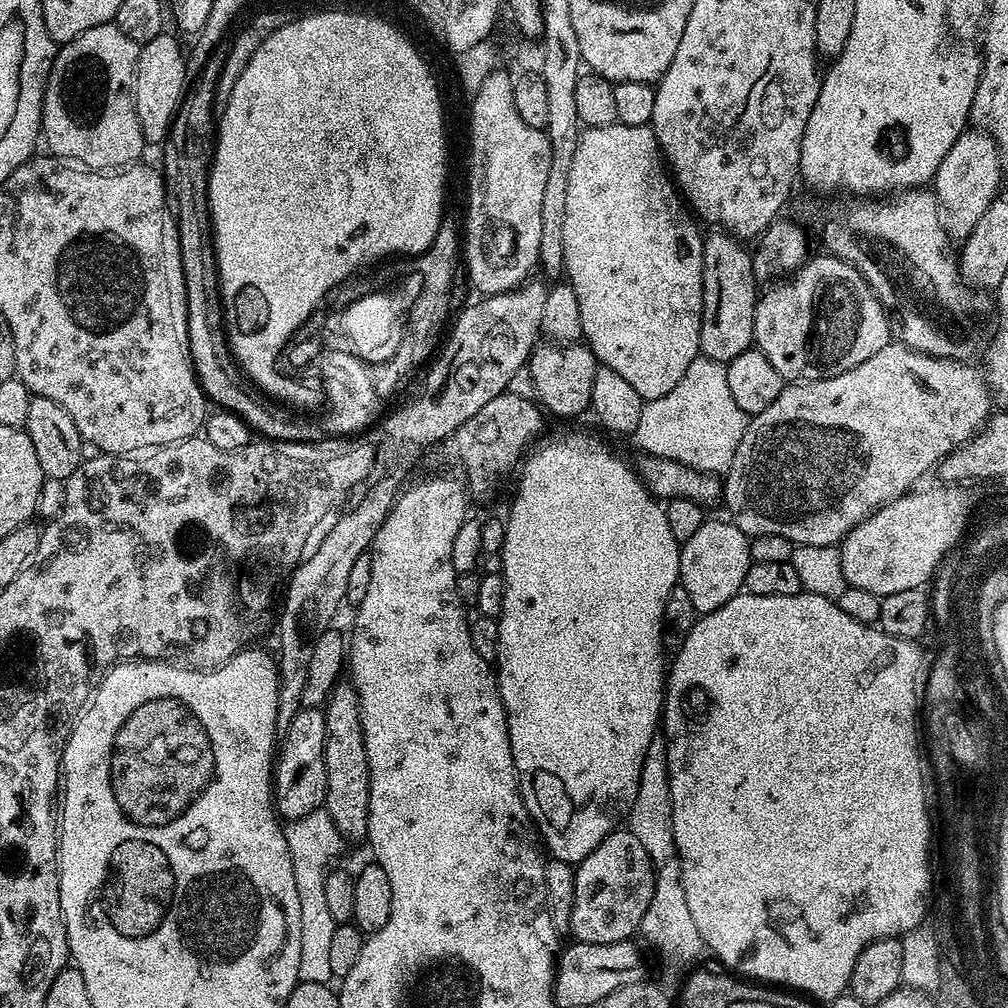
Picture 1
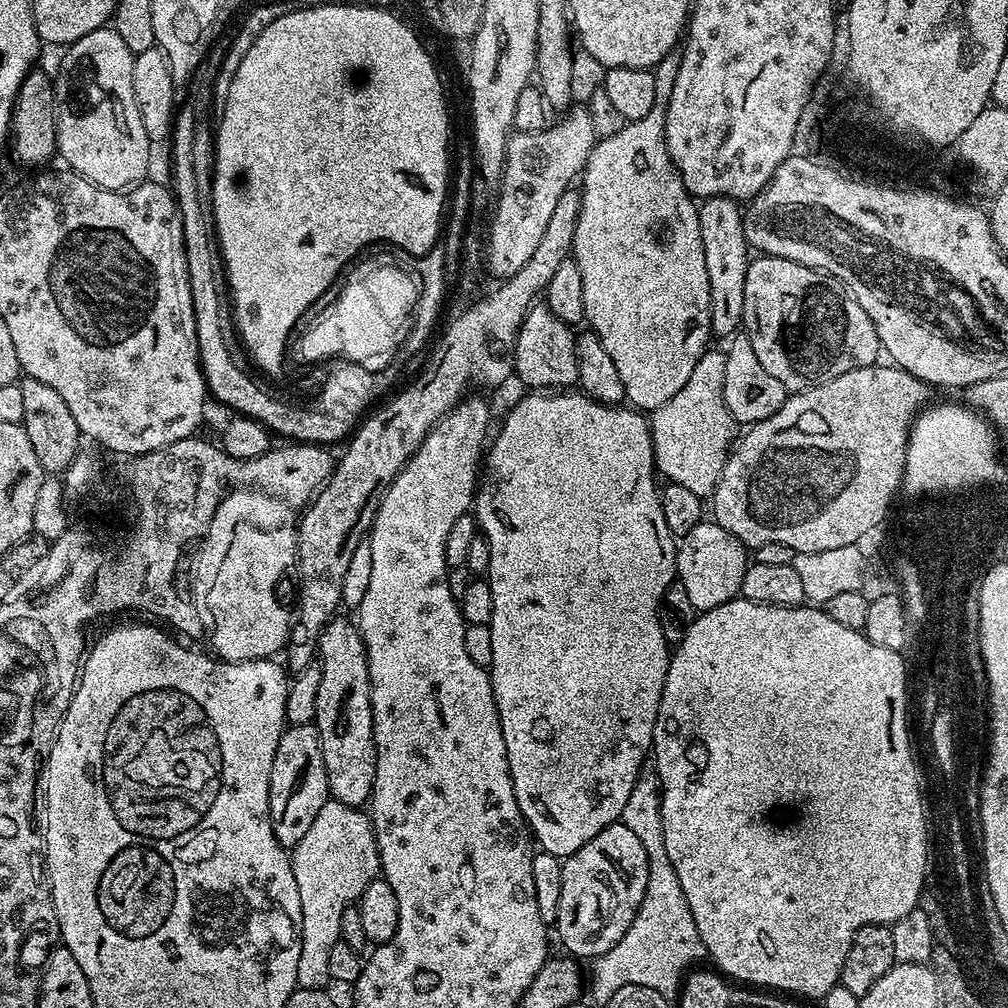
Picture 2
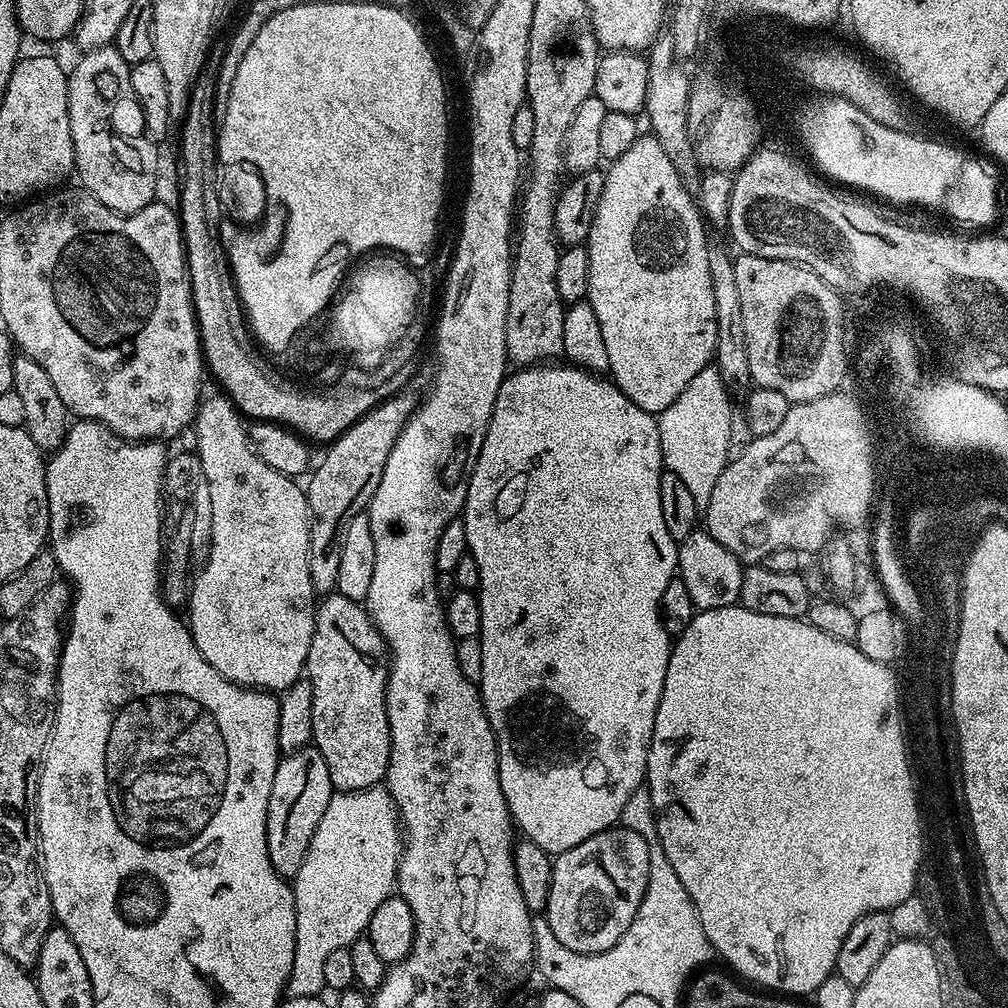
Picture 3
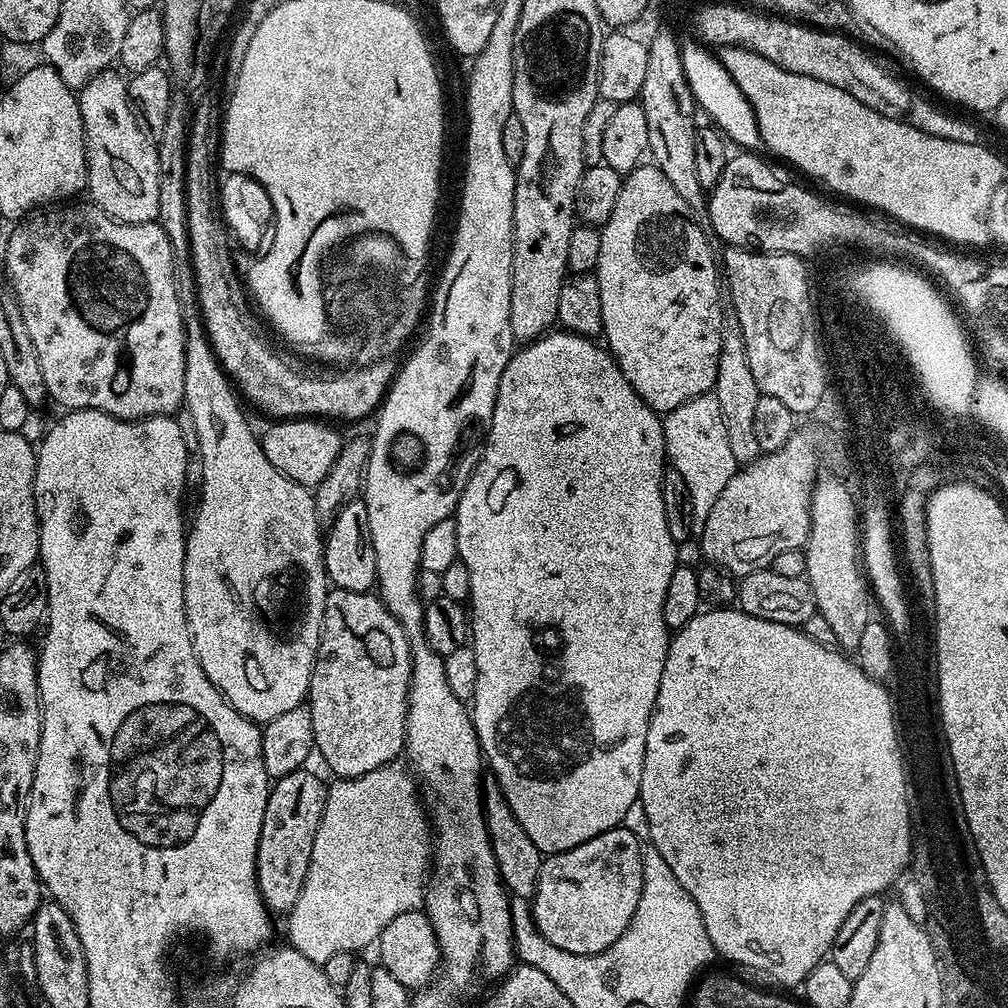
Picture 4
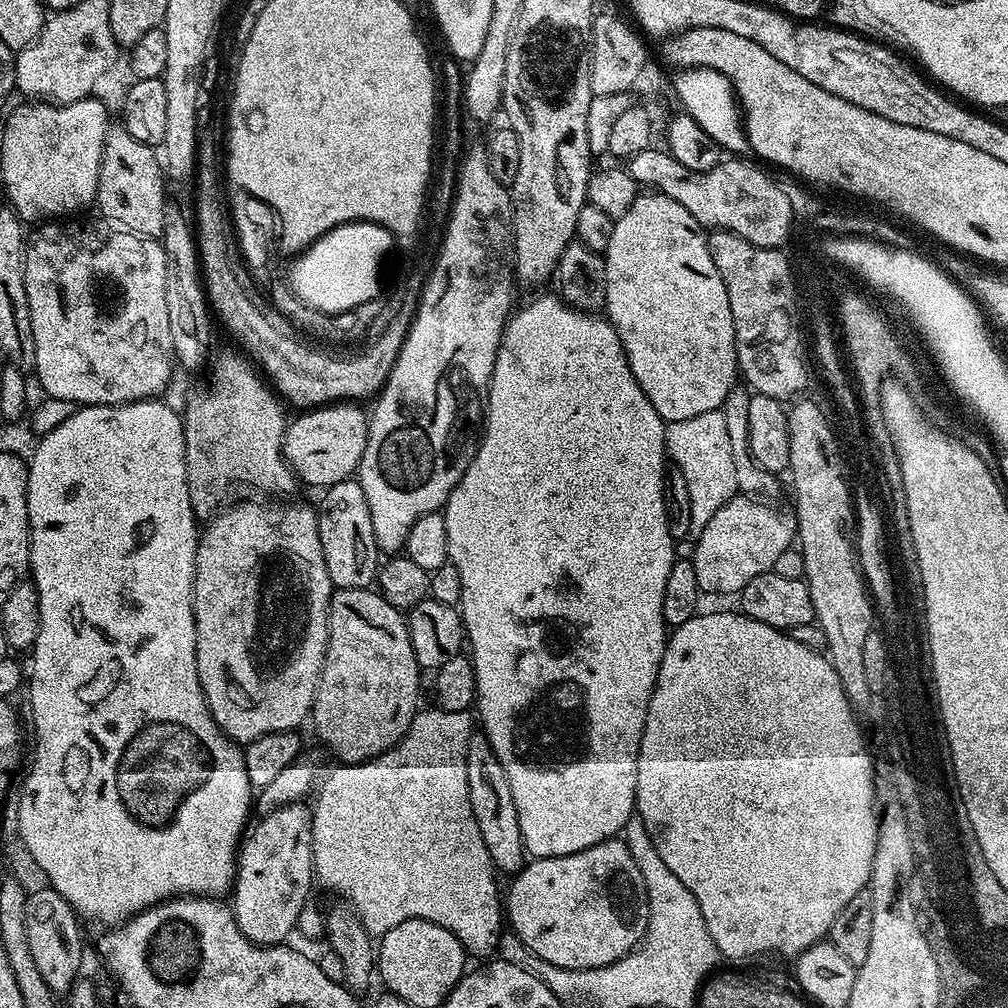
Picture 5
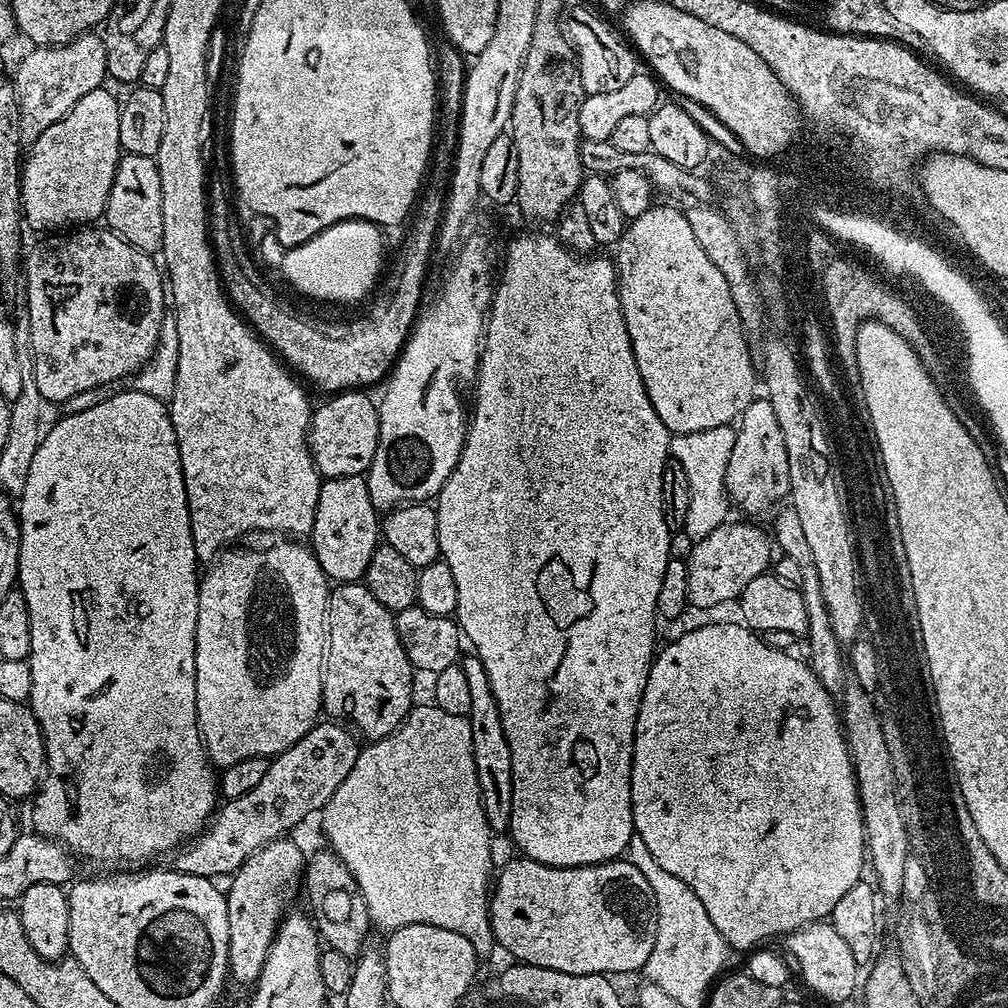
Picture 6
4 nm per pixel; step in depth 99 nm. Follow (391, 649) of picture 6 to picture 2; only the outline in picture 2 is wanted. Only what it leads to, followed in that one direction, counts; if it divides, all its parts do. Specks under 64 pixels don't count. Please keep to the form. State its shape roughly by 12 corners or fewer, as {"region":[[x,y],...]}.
{"region":[[333,618],[318,649],[315,725],[328,795],[372,799],[368,647]]}

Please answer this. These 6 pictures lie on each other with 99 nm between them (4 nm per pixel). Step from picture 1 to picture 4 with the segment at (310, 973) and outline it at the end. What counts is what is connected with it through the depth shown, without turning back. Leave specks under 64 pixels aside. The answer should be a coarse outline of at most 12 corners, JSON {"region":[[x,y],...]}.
{"region":[[393,762],[329,783],[287,943],[323,966],[424,902],[434,836]]}

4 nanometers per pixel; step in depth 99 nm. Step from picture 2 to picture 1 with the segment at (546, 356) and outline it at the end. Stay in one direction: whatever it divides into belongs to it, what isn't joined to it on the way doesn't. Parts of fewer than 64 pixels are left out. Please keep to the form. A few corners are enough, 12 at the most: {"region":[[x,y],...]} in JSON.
{"region":[[587,343],[533,348],[535,399],[556,416],[589,411],[596,355]]}

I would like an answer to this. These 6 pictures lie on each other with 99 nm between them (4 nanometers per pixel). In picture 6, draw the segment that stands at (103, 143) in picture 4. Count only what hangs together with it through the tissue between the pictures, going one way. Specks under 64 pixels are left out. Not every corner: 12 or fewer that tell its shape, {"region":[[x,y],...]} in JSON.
{"region":[[121,155],[107,227],[161,251],[162,178],[153,157]]}

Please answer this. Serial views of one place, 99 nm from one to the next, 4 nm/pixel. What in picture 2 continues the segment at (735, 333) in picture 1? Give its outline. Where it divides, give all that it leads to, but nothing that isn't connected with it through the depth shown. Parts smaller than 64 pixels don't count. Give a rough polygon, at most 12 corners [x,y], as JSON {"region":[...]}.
{"region":[[703,197],[698,230],[712,331],[744,318],[750,259],[741,205]]}

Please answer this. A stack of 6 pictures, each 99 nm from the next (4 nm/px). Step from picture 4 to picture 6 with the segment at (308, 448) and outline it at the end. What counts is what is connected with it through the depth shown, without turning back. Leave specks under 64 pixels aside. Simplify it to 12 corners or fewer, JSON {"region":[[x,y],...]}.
{"region":[[364,390],[333,395],[308,426],[321,477],[364,476],[380,409]]}

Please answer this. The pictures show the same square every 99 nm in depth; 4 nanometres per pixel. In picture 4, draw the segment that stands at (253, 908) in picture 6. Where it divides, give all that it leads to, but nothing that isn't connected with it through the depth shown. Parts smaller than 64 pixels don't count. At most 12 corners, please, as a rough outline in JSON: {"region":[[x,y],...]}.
{"region":[[308,771],[271,785],[256,886],[272,914],[306,882],[326,784]]}

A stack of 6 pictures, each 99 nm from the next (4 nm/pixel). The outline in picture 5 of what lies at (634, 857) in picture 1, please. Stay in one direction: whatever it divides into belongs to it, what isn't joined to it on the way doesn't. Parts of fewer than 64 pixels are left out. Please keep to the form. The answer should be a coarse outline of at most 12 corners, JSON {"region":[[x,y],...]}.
{"region":[[623,839],[529,859],[507,923],[539,960],[601,968],[644,939]]}

